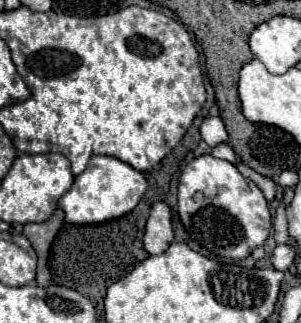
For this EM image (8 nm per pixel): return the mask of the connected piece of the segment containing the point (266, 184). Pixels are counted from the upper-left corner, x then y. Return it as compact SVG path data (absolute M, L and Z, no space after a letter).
M237 162L235 166L237 166L237 170L239 170L239 172L241 172L245 178L249 178L251 182L255 182L255 184L259 186L259 190L265 194L265 198L267 198L269 202L275 198L277 186L275 186L275 182L273 182L271 178L267 178L267 176L261 176L259 172L255 172L255 170L251 170L249 166L245 166L243 162Z

